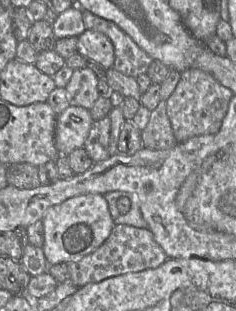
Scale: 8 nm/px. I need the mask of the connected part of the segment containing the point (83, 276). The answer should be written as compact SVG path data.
M119 224L114 225L109 237L95 251L80 260L67 264L70 279L80 288L86 284L97 283L114 276L154 269L167 259L166 253L148 228L142 229Z

